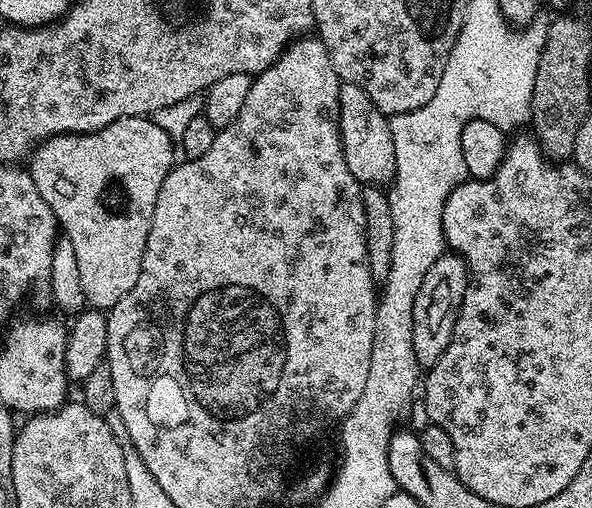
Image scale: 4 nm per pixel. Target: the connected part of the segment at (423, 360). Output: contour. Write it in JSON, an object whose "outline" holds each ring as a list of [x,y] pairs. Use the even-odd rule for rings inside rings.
{"outline":[[[445,252],[430,266],[417,297],[414,298],[414,358],[421,369],[433,368],[450,346],[457,316],[468,285],[468,265],[459,253]]]}

